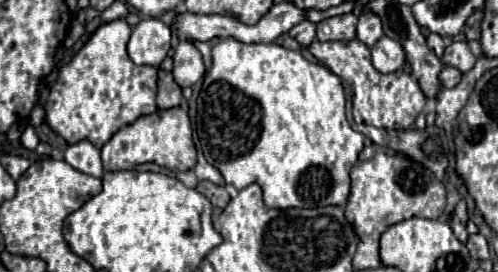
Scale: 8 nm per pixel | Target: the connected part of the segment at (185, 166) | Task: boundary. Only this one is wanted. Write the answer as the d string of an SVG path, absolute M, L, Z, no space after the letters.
M177 106L169 110L157 110L149 116L141 116L133 124L127 124L125 128L113 134L113 138L101 148L101 160L103 168L109 172L133 170L135 166L147 162L159 164L175 172L193 170L197 164L197 152L191 138L191 122L187 112L181 106Z

